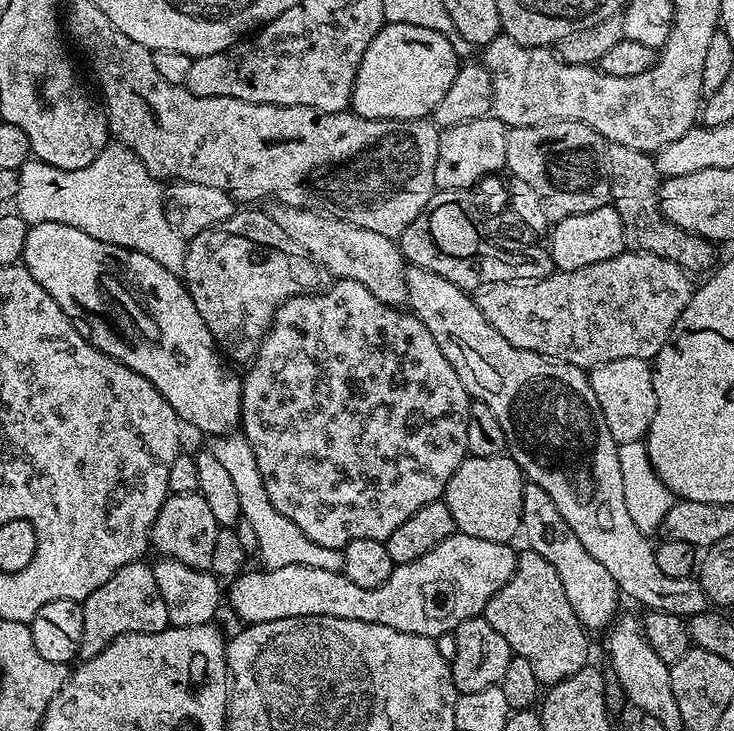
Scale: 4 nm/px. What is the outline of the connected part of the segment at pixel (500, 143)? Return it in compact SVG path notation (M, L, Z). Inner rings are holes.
M494 115L474 118L470 122L462 122L462 126L443 129L438 146L438 162L434 162L434 182L440 190L470 190L482 178L499 173L508 163L506 158L506 138L508 128Z

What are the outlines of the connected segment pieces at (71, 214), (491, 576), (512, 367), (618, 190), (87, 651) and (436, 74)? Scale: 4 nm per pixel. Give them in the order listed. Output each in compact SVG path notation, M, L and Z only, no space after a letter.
M109 143L102 154L98 154L90 166L82 166L82 170L58 170L58 166L50 166L35 158L27 160L16 173L14 211L30 226L42 222L62 222L66 226L86 230L90 238L146 254L146 258L154 258L154 262L166 266L166 270L171 272L179 273L184 267L186 238L178 234L178 230L173 230L170 222L166 222L161 181L150 175L139 158L122 144Z
M455 531L450 538L446 538L446 542L438 542L438 546L434 546L434 550L430 550L430 554L422 554L422 558L414 558L414 562L406 562L393 567L390 578L386 578L386 582L382 582L382 586L377 588L367 588L366 586L354 586L354 582L350 582L344 576L343 571L330 572L328 570L318 570L310 566L282 566L281 568L264 568L260 572L245 571L243 574L235 577L231 581L232 589L227 589L226 600L232 603L232 608L236 611L236 616L245 625L261 624L262 622L274 622L278 618L298 618L299 616L333 616L334 618L350 618L358 622L370 622L371 624L381 624L382 626L390 626L394 630L402 630L406 634L418 634L419 636L430 636L433 638L447 637L449 634L455 633L456 627L462 622L466 622L470 618L481 615L486 606L486 602L490 602L490 598L494 598L494 594L498 594L498 590L502 590L502 586L506 586L506 582L510 582L510 578L516 569L517 549L512 549L511 543L499 544L498 542L486 542L486 538L474 538L465 532Z
M412 266L405 271L404 281L408 291L407 307L412 315L422 322L422 326L426 326L426 330L430 330L434 342L438 342L438 350L446 354L446 362L450 362L450 366L454 366L454 374L462 378L462 386L469 397L490 406L494 418L498 418L498 426L502 426L502 434L506 434L507 455L518 462L527 483L542 486L542 490L550 494L550 502L558 506L558 514L562 514L566 526L574 530L578 542L586 546L590 558L598 561L609 572L610 578L614 578L621 593L650 612L662 610L662 614L687 618L709 611L710 601L699 579L692 576L670 578L670 574L664 573L658 566L653 541L648 541L651 539L646 533L634 526L634 518L626 506L620 445L616 443L614 434L610 434L606 418L602 418L602 406L598 406L598 398L594 398L589 373L573 364L550 360L547 356L506 342L506 338L502 338L502 334L486 322L486 314L478 310L475 299L465 289L442 278L442 274Z
M605 143L604 168L608 171L611 206L618 210L618 218L622 218L622 234L627 251L658 254L658 258L674 262L689 274L707 273L717 263L717 245L713 241L703 240L693 232L674 226L674 222L667 220L660 212L662 177L656 171L656 161L649 153L630 150L630 146Z
M137 562L122 566L110 578L110 582L102 582L94 594L82 601L82 642L79 659L81 661L94 658L114 642L114 638L125 636L131 632L160 632L169 627L166 614L166 602L162 602L162 594L158 590L158 582L154 582L152 564Z
M385 23L370 46L366 46L366 54L362 54L352 87L351 111L362 118L375 120L422 120L431 117L461 67L461 57L457 56L454 46L441 32L426 30L426 26Z

